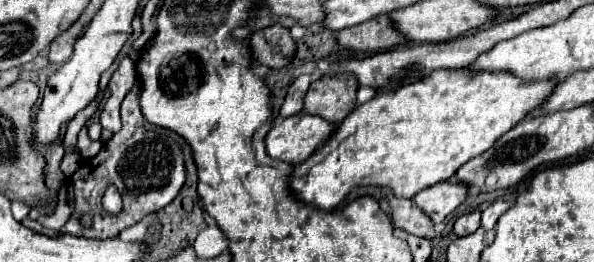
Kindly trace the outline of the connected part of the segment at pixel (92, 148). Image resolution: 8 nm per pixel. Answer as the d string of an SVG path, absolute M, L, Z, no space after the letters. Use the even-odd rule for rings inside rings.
M82 128L80 130L80 134L78 134L78 150L80 150L80 154L88 160L88 158L92 158L92 156L96 156L98 152L100 152L100 148L102 148L102 142L92 142L90 138L88 138L88 128Z

